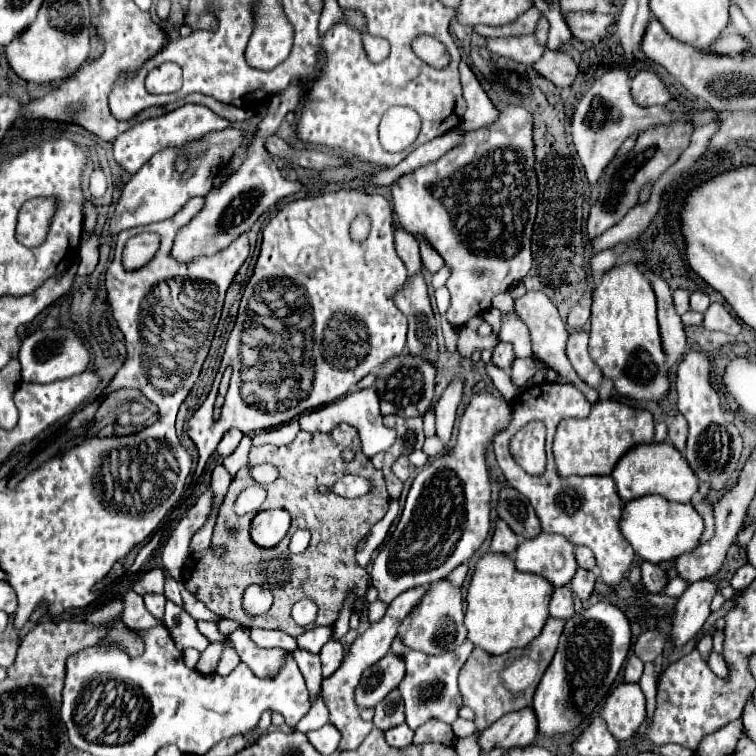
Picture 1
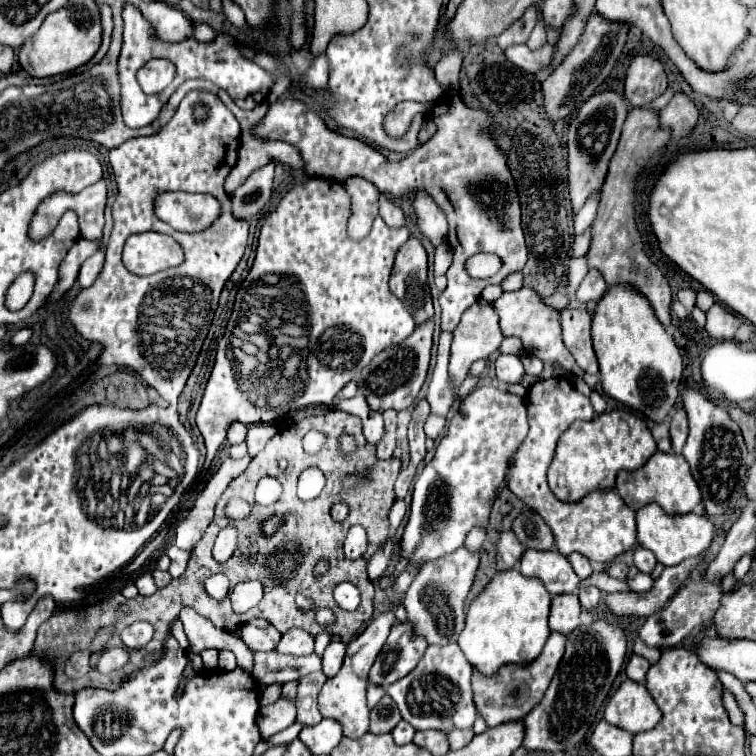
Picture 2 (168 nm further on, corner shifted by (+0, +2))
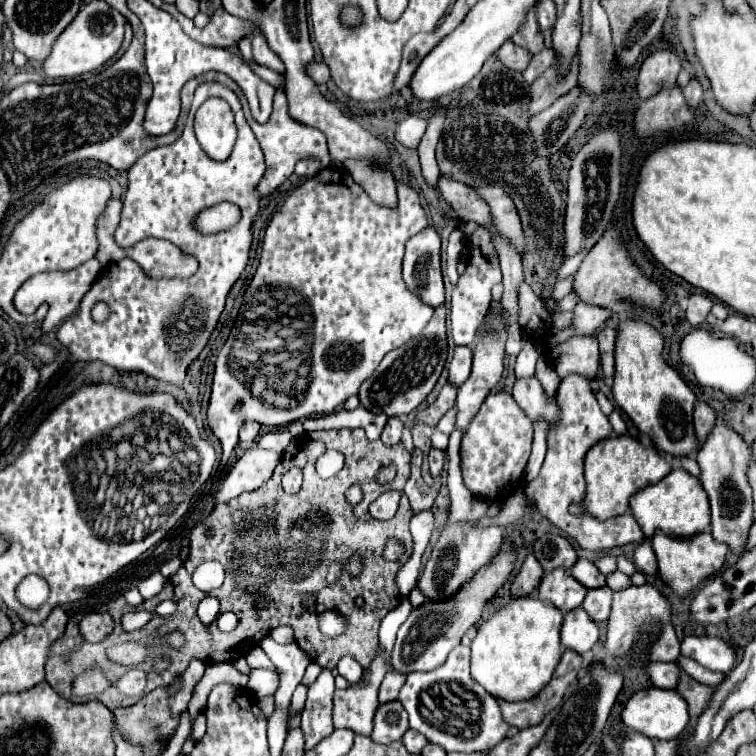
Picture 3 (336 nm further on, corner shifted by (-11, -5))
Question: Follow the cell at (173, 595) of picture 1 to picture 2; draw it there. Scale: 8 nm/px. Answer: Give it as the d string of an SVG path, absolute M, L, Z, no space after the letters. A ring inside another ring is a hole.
M181 609L181 623L185 627L185 633L191 643L191 653L201 653L207 647L213 649L229 649L237 657L237 667L243 671L253 671L253 653L245 647L245 643L239 637L233 637L217 627L213 627L211 621L195 613L193 609Z

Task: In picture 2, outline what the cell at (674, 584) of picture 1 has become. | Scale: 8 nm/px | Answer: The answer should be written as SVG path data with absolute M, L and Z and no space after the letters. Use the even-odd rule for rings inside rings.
M637 573L635 577L625 577L625 583L633 589L633 591L649 591L653 585L653 579L649 575Z

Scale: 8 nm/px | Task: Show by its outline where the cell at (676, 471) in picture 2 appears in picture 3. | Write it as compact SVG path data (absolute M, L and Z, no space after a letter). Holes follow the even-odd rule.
M682 468L672 470L658 484L646 486L640 492L636 492L630 498L630 510L646 538L650 538L654 534L654 530L662 530L664 534L674 536L674 538L686 538L686 536L694 536L698 532L706 532L710 528L708 496L706 496L700 480Z

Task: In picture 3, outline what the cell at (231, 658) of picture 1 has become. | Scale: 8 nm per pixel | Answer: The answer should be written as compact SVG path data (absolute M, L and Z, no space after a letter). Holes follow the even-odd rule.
M256 646L250 650L250 652L246 654L245 659L249 666L268 668L270 670L274 670L274 672L277 673L275 666L259 646Z

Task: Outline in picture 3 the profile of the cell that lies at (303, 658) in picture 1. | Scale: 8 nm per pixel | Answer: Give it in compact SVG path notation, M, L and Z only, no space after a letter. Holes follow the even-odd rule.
M322 670L320 676L308 686L308 698L302 712L302 732L306 740L306 750L314 748L322 738L334 732L332 726L332 694L334 676L330 670Z

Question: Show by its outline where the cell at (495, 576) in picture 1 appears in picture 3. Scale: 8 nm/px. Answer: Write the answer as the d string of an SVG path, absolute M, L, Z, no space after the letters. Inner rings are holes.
M524 596L512 598L496 610L472 640L472 678L492 696L504 700L528 700L548 682L564 652L560 644L560 626L564 614L552 604Z

